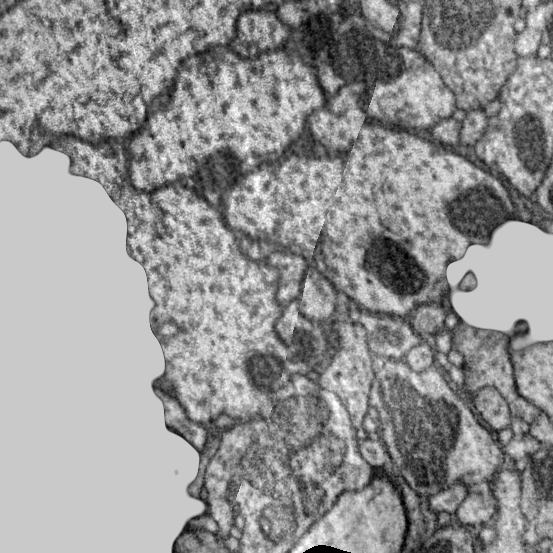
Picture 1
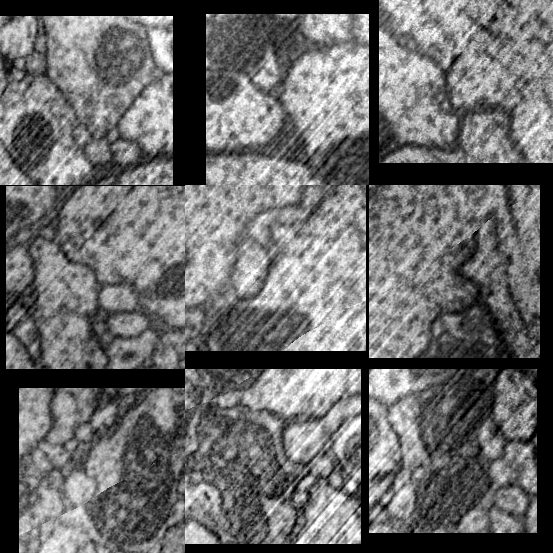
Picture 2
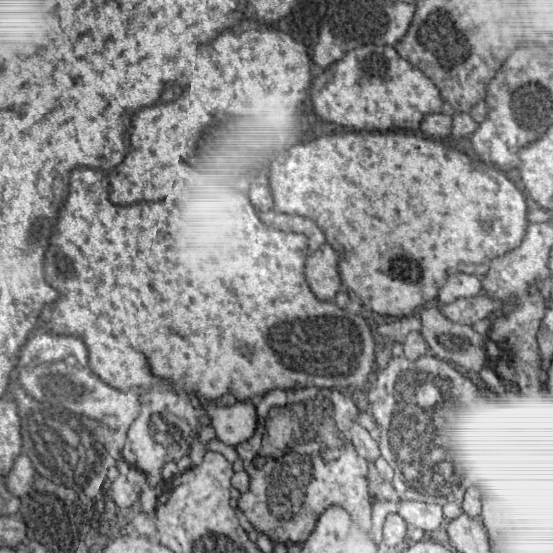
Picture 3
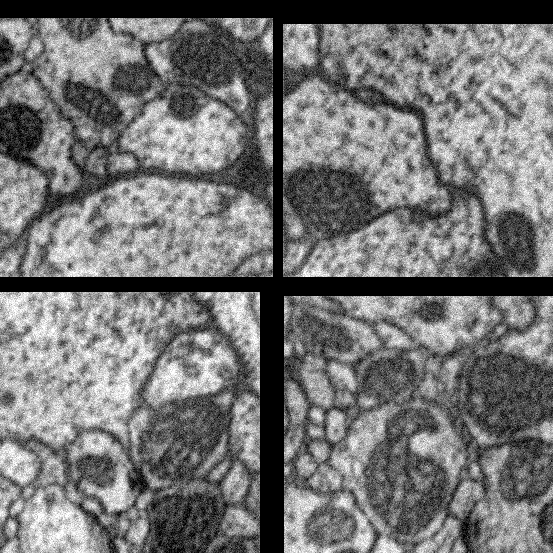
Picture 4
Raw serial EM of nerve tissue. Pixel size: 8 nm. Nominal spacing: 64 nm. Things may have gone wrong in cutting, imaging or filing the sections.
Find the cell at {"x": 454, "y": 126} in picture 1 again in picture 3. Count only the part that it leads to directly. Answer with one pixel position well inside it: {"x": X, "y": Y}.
{"x": 437, "y": 126}

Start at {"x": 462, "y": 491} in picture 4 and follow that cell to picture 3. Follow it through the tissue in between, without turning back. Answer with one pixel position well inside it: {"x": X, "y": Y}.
{"x": 367, "y": 446}

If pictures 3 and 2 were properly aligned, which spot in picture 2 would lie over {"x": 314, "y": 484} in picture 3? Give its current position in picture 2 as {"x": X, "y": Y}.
{"x": 218, "y": 505}

